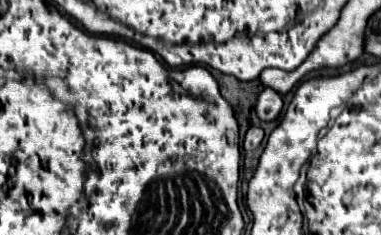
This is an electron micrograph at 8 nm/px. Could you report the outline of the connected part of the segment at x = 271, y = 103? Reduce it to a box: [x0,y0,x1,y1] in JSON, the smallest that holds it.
[255,88,283,122]

